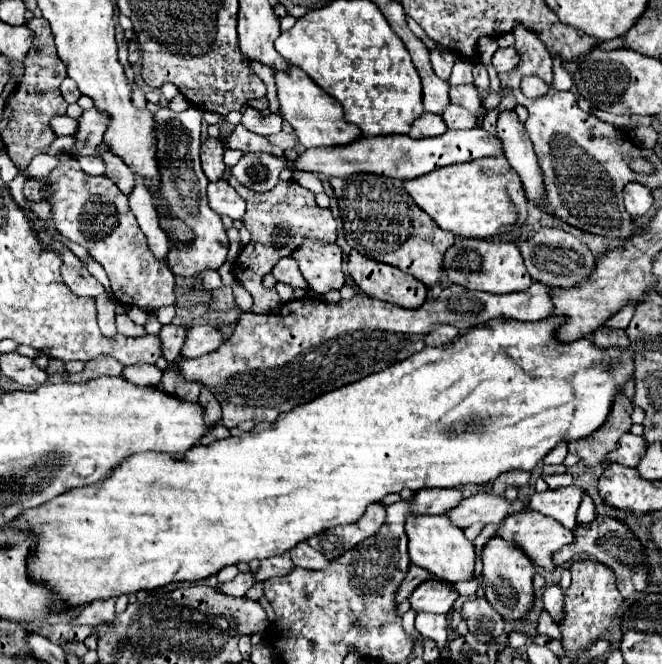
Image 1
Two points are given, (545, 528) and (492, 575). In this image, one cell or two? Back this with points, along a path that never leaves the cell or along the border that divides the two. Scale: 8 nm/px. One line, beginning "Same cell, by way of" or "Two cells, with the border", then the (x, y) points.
Two cells, with the border (495, 536), (519, 547), (520, 551), (523, 551), (524, 555), (527, 555), (528, 559), (531, 559), (532, 563), (535, 564)

